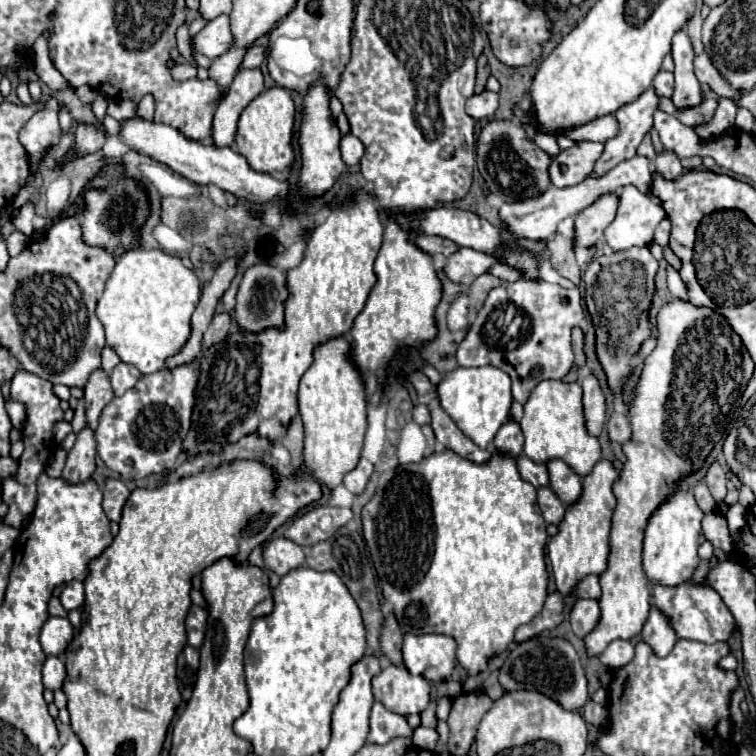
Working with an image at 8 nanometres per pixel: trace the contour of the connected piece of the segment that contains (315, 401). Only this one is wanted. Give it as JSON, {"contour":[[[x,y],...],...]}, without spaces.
{"contour":[[[345,336],[317,346],[313,358],[311,368],[303,374],[299,384],[299,412],[305,426],[303,464],[313,478],[329,490],[335,490],[361,458],[369,426],[365,386],[361,374],[349,360],[349,340]]]}

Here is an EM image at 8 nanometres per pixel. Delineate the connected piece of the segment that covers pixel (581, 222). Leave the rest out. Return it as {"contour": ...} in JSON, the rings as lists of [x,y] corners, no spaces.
{"contour":[[[603,194],[599,200],[595,200],[583,212],[579,212],[575,218],[575,234],[573,234],[575,248],[595,246],[597,240],[603,236],[605,228],[613,222],[615,212],[617,212],[615,194]]]}

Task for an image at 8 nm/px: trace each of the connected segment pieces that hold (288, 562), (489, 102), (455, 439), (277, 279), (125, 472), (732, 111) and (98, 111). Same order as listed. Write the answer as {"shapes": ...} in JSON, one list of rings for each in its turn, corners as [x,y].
{"shapes":[[[[283,536],[269,540],[263,558],[265,558],[265,566],[279,576],[285,576],[287,572],[291,572],[291,568],[299,568],[305,562],[303,548]]],[[[483,90],[481,94],[473,94],[471,98],[467,98],[465,110],[475,120],[481,120],[487,116],[493,116],[493,112],[497,110],[497,104],[499,104],[499,94],[491,90]]],[[[433,398],[429,402],[429,410],[431,410],[431,426],[435,432],[435,438],[449,450],[453,450],[455,454],[463,456],[465,460],[471,460],[475,464],[485,464],[491,458],[491,450],[483,450],[477,448],[457,426],[455,422],[443,412],[443,408],[439,406],[439,398]]],[[[255,264],[251,266],[241,280],[237,292],[237,306],[235,306],[235,320],[239,328],[259,332],[267,326],[283,326],[283,302],[287,300],[285,290],[285,270],[269,264]]],[[[193,362],[173,370],[159,370],[155,374],[141,376],[141,380],[121,398],[113,398],[105,406],[95,430],[97,452],[103,462],[125,480],[137,480],[171,470],[181,454],[181,442],[191,424],[195,386],[197,368]]],[[[721,98],[719,100],[719,108],[715,110],[715,116],[707,124],[697,124],[695,132],[701,138],[711,140],[711,138],[719,136],[721,132],[725,132],[725,130],[729,130],[729,128],[735,126],[735,114],[737,114],[737,106],[731,100]]],[[[99,92],[99,94],[97,94],[97,98],[95,98],[95,102],[91,104],[91,108],[93,108],[93,114],[95,114],[97,122],[99,122],[99,124],[103,124],[105,108],[107,108],[107,96],[105,96],[103,92]]]]}

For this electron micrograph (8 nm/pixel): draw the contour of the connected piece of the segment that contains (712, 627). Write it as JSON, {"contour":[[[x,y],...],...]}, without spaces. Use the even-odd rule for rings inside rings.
{"contour":[[[685,580],[677,586],[655,584],[653,606],[659,608],[659,612],[663,612],[663,616],[669,620],[671,628],[675,630],[677,638],[699,640],[703,644],[715,644],[715,642],[727,642],[735,630],[735,618],[731,616],[721,596],[711,586],[699,584],[695,580]]]}

